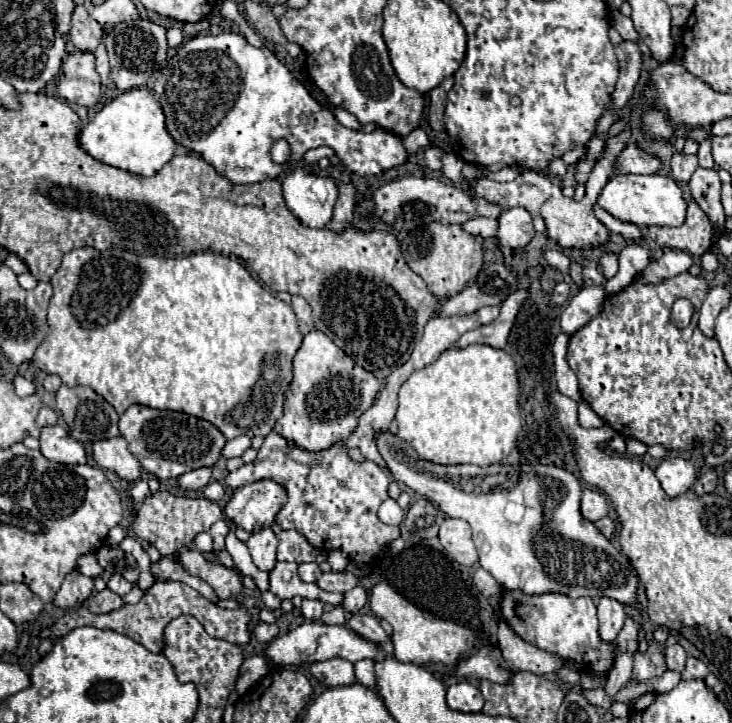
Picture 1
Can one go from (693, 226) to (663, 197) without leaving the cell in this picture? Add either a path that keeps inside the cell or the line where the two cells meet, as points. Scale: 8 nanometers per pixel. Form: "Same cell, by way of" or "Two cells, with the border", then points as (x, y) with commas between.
Two cells, with the border (644, 230), (647, 226), (654, 225), (670, 227), (681, 226), (681, 224), (685, 222), (686, 218), (687, 198)

